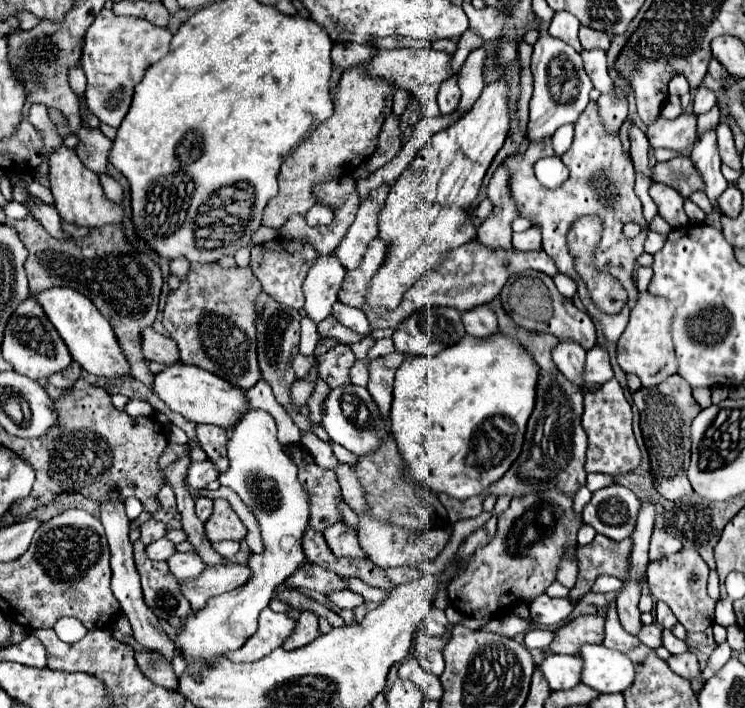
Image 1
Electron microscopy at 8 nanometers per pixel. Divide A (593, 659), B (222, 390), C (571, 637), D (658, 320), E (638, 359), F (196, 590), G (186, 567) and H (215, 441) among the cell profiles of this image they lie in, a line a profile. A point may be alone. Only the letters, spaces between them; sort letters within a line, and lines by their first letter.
A
B
C
D E
F
G
H

